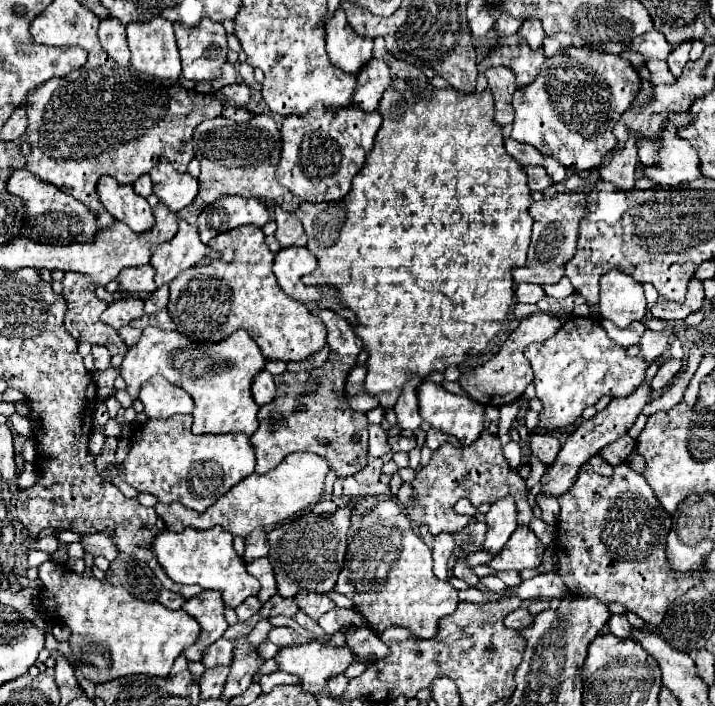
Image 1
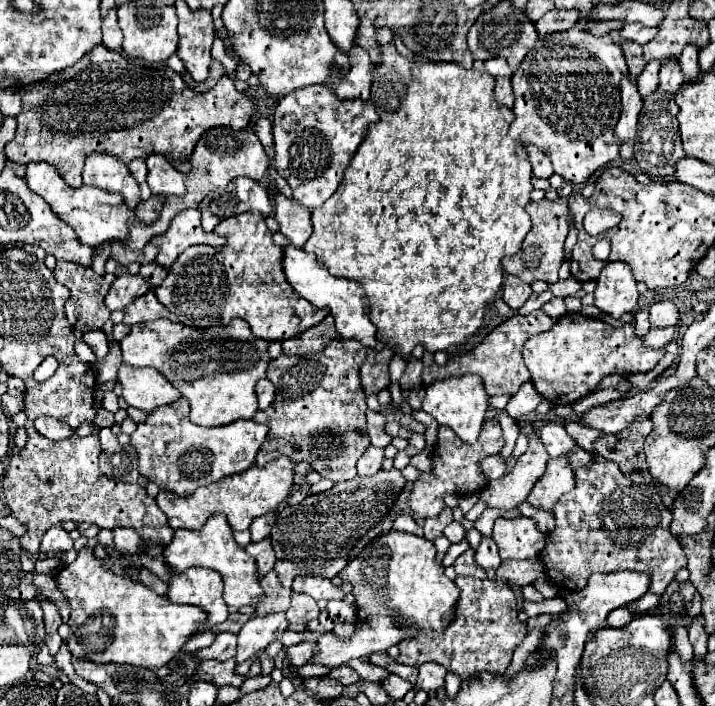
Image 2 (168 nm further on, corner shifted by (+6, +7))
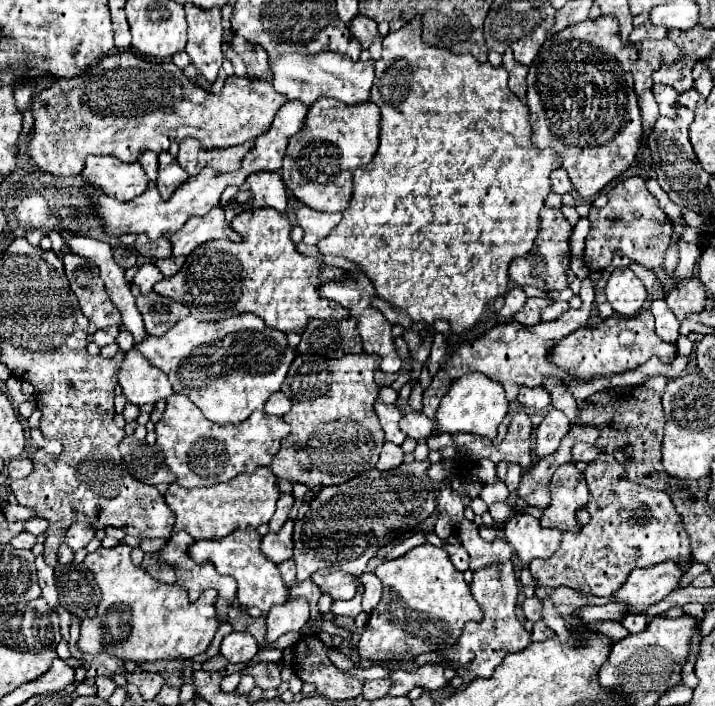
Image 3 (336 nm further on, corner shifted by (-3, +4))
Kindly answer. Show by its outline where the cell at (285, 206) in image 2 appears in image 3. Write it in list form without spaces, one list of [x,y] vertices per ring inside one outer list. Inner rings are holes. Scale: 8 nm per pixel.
[[[306,205],[296,211],[296,221],[304,229],[304,243],[316,245],[322,237],[334,229],[334,225],[342,219],[342,213],[320,213],[314,209],[308,209]]]

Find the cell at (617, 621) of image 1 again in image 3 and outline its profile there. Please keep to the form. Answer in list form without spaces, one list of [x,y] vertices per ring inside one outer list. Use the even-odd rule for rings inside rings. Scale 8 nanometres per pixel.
[[[626,615],[622,619],[622,625],[630,631],[630,633],[640,633],[646,629],[648,625],[648,617],[646,615]]]

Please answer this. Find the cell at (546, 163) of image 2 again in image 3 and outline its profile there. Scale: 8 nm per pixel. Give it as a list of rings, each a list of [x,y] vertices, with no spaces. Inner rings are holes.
[[[564,167],[554,169],[554,173],[550,175],[550,183],[552,183],[552,191],[558,193],[558,195],[572,191],[572,183],[570,183],[570,179],[568,179]]]

